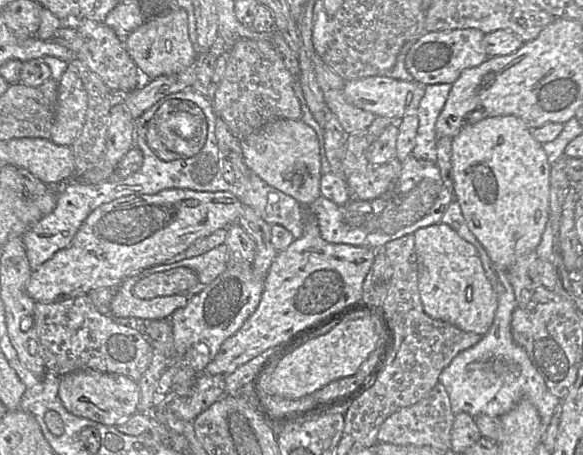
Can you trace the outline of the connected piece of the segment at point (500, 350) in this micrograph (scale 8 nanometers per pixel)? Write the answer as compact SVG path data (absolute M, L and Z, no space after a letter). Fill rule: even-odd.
M456 199L449 204L440 222L449 225L461 238L476 248L485 275L497 297L497 310L489 331L477 344L458 353L439 375L438 382L448 393L453 414L466 412L472 417L480 414L501 417L519 401L527 399L536 407L542 425L546 428L562 400L549 391L544 378L534 367L526 351L513 340L511 319L517 303L506 271L490 259L484 247L470 231Z

